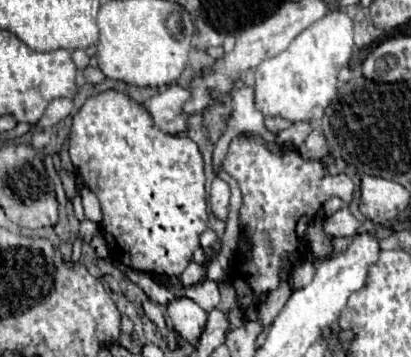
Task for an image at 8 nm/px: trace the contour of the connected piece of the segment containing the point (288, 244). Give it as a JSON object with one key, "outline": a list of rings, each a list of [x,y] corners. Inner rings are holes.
{"outline":[[[234,138],[230,142],[222,166],[238,180],[242,190],[242,208],[238,220],[244,230],[242,238],[250,240],[252,248],[250,252],[242,254],[246,262],[240,266],[240,273],[233,275],[232,285],[246,318],[254,320],[258,316],[260,302],[264,302],[266,294],[280,284],[282,252],[288,252],[290,260],[298,262],[308,222],[330,196],[340,196],[344,202],[350,202],[354,182],[346,174],[330,176],[320,160],[304,160],[298,152],[270,154],[264,146],[242,138]]]}

